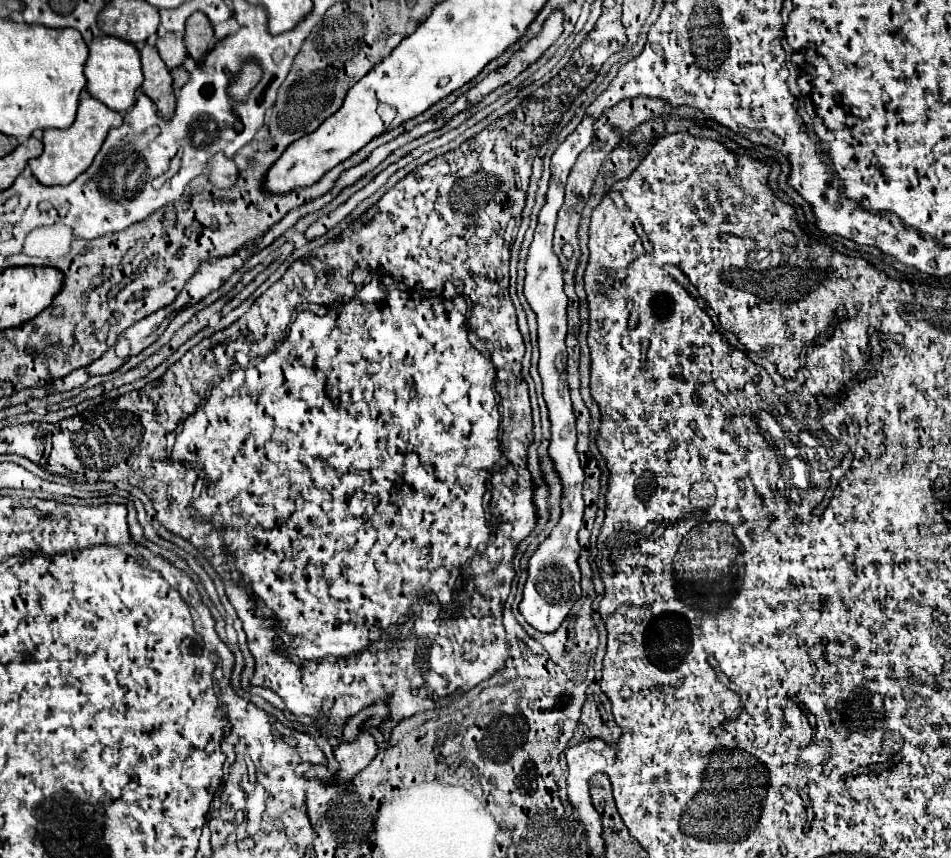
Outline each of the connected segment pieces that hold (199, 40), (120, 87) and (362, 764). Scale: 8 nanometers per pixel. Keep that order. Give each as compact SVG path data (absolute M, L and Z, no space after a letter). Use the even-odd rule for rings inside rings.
M194 12L188 20L186 20L186 48L188 54L200 62L204 58L204 54L210 50L214 40L214 28L210 24L210 20L202 14L202 12Z
M100 36L90 44L90 56L84 64L86 74L86 90L92 98L98 98L102 104L106 104L110 110L126 112L136 102L136 90L142 86L142 68L140 68L140 52L134 44L112 38L112 36Z
M362 732L354 742L338 744L336 760L340 764L340 770L336 772L336 780L338 782L352 780L370 764L370 760L376 756L376 750L378 750L376 740L368 732Z

